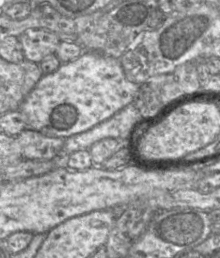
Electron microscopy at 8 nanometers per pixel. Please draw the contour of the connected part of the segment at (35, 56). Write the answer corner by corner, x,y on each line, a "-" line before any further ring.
46,29
27,30
19,36
25,60
40,64
48,56
56,53
60,38

